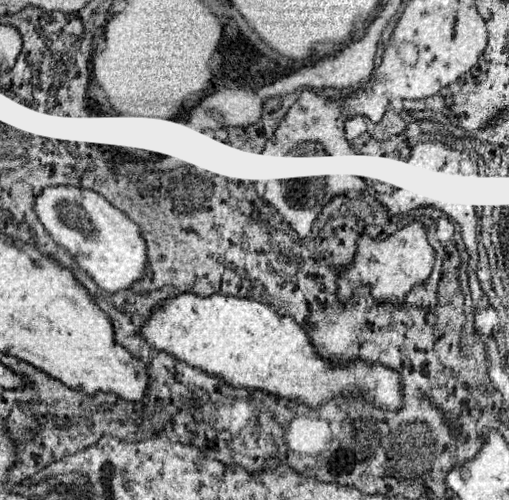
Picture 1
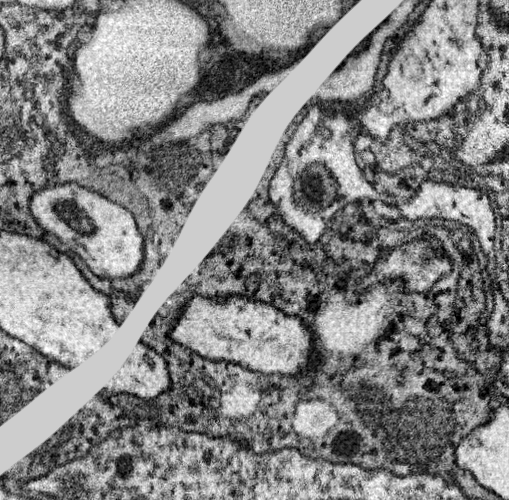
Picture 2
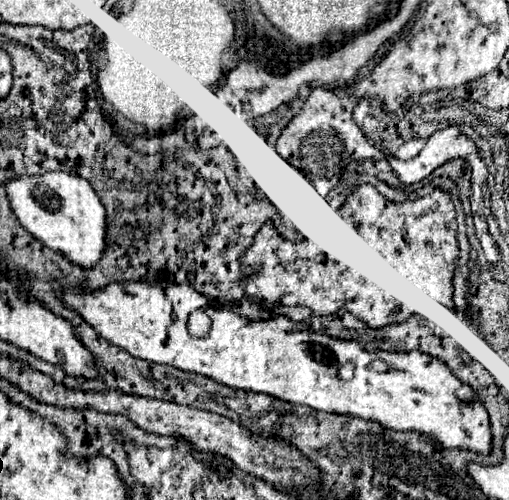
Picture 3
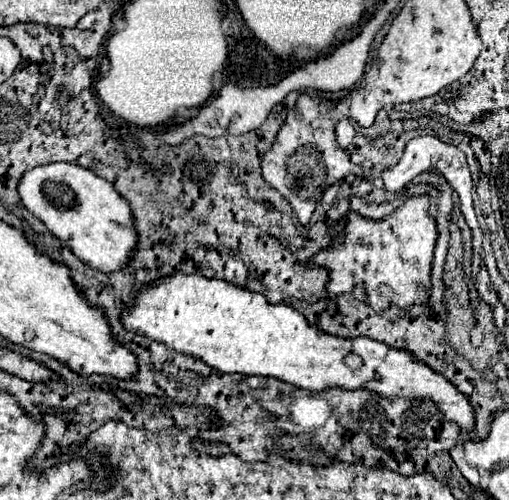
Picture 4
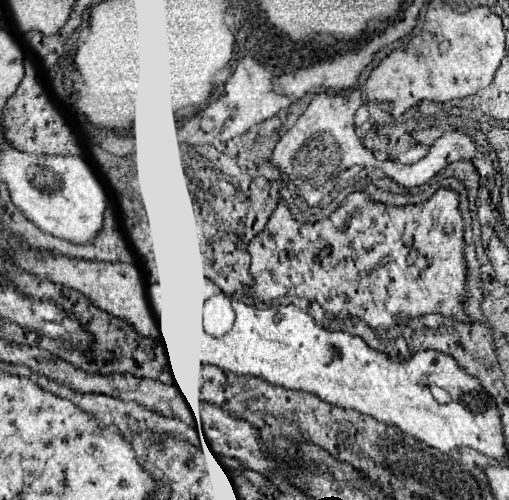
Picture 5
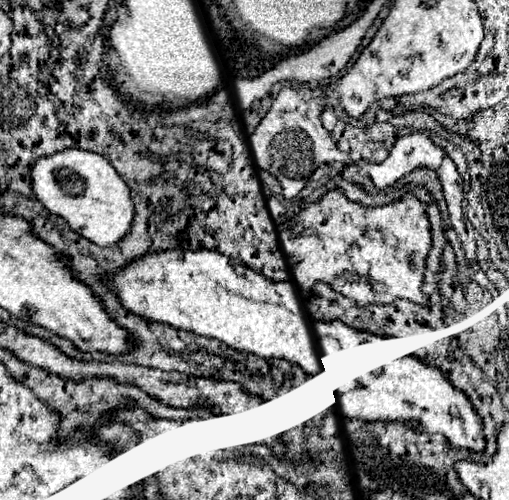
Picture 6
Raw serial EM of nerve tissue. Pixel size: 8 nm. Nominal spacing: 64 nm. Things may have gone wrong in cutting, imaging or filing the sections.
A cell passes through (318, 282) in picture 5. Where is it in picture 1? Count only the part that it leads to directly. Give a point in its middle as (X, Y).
(393, 268)

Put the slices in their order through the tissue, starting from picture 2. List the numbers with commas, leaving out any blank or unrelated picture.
2, 1, 4, 6, 3, 5

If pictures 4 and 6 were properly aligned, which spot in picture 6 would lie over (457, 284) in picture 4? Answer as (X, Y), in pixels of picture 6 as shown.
(445, 279)

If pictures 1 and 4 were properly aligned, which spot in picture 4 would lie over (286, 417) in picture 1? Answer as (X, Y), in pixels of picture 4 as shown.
(287, 395)

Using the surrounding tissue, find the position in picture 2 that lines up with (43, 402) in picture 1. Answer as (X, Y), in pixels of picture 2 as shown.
(31, 375)

